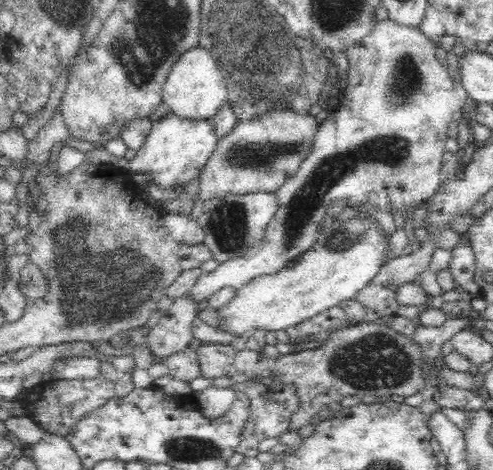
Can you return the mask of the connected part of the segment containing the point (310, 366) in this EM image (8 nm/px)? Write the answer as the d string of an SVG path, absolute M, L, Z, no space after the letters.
M361 322L352 327L332 330L323 344L316 348L277 358L269 358L265 353L251 349L237 350L234 363L210 386L227 388L236 382L269 376L277 376L280 383L295 385L301 408L291 416L289 430L296 431L318 420L319 411L346 396L409 396L422 385L422 374L420 350L413 339L379 322Z

